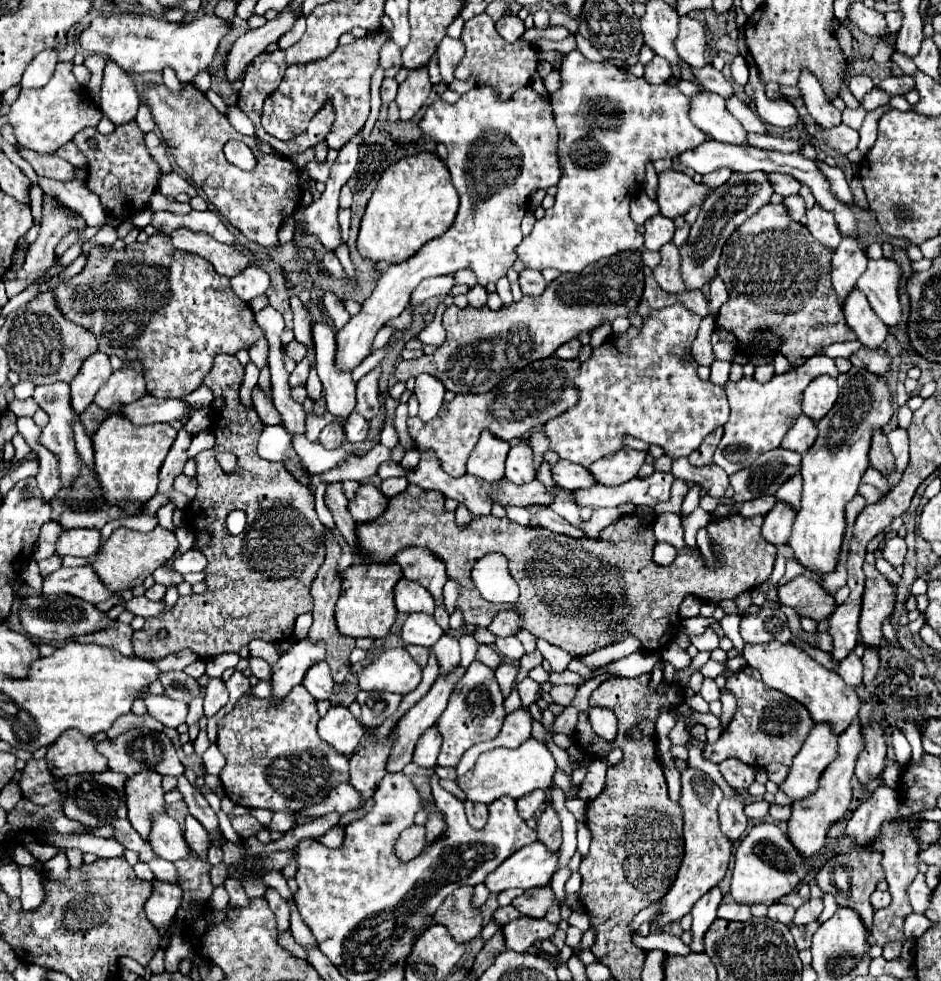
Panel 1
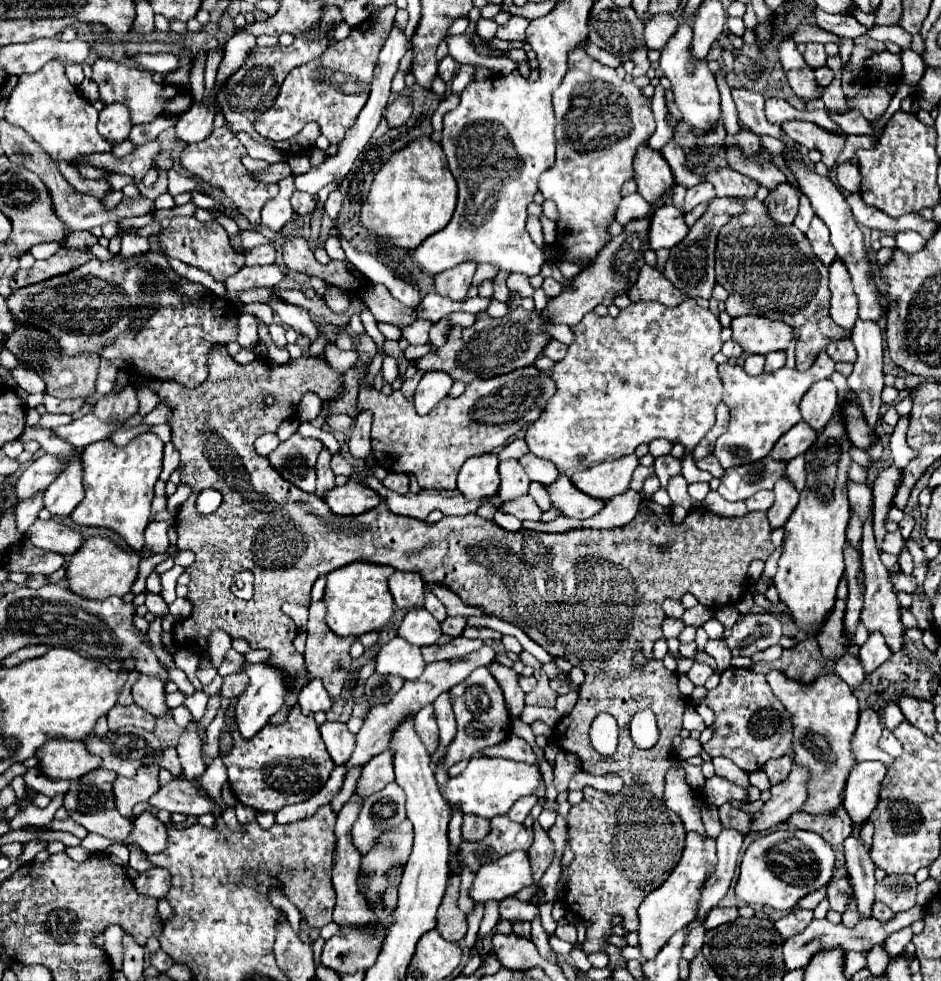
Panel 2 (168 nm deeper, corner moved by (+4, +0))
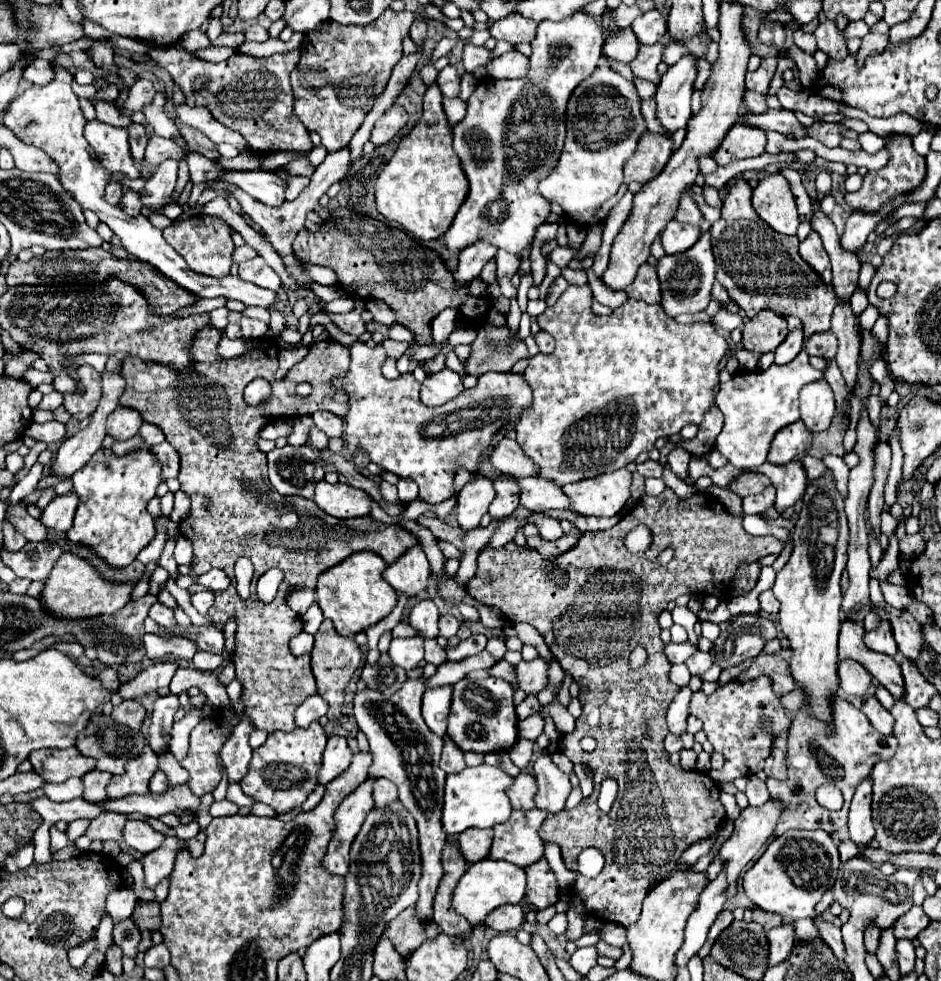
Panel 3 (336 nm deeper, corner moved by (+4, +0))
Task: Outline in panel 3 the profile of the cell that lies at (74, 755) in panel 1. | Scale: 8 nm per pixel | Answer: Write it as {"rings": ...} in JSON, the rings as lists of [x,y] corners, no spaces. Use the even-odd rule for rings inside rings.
{"rings":[[[75,747],[69,749],[41,749],[29,755],[35,773],[47,783],[63,783],[71,777],[83,777],[95,767],[91,757],[81,755]],[[41,765],[41,771],[39,771]]]}

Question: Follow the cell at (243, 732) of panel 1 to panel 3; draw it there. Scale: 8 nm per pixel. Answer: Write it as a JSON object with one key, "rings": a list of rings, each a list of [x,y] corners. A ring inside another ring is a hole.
{"rings":[[[313,721],[309,729],[295,727],[293,731],[275,731],[267,741],[253,751],[247,775],[241,779],[241,789],[253,801],[261,801],[273,807],[277,813],[287,813],[293,807],[299,807],[307,795],[317,787],[317,773],[321,767],[323,749],[327,743],[327,733]]]}

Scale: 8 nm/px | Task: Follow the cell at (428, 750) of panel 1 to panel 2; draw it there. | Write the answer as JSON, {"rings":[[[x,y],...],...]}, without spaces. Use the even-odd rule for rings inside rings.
{"rings":[[[433,703],[425,705],[425,707],[415,715],[415,731],[417,731],[417,735],[421,737],[421,741],[425,743],[425,747],[429,749],[429,753],[433,753],[433,751],[437,749],[437,741],[439,741],[439,727],[437,727]]]}

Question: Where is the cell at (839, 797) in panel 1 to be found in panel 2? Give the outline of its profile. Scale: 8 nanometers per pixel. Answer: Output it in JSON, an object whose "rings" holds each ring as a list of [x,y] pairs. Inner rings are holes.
{"rings":[[[873,709],[861,711],[857,733],[853,735],[853,741],[851,741],[851,749],[857,761],[865,761],[865,759],[879,759],[883,763],[891,761],[891,757],[877,747],[881,731],[883,731],[883,723],[879,713]]]}

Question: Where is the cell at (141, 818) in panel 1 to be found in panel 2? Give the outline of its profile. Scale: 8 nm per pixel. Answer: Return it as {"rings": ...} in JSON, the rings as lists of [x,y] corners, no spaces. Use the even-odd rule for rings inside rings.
{"rings":[[[143,765],[137,769],[137,775],[127,779],[127,777],[117,777],[113,781],[113,793],[115,793],[115,807],[123,817],[133,815],[133,807],[141,801],[149,801],[153,793],[159,789],[159,765]]]}

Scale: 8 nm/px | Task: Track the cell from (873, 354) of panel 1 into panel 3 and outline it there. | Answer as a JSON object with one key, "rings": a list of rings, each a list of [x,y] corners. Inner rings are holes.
{"rings":[[[831,331],[827,333],[815,333],[809,341],[805,341],[805,351],[809,355],[819,355],[825,359],[833,359],[837,353],[837,339]]]}

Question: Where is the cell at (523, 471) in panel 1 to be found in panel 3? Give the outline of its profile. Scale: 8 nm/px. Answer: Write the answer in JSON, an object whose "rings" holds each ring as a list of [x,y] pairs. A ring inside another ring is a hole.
{"rings":[[[513,475],[497,477],[495,491],[497,491],[497,497],[489,507],[489,515],[491,517],[509,517],[513,513],[513,509],[519,505],[517,477],[513,477]]]}

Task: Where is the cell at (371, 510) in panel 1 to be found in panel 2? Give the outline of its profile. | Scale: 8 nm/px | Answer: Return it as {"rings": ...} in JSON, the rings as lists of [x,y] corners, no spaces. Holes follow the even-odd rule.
{"rings":[[[349,479],[345,485],[335,485],[323,499],[337,515],[359,515],[377,507],[381,501],[373,489],[355,479]]]}

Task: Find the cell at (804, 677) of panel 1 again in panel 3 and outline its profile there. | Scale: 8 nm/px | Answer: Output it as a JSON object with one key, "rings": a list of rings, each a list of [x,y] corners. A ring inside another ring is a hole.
{"rings":[[[835,695],[831,701],[829,723],[813,717],[809,713],[809,707],[801,707],[795,713],[793,723],[789,727],[789,751],[787,751],[789,777],[787,781],[767,779],[767,789],[771,793],[771,799],[787,805],[775,827],[775,835],[783,835],[789,829],[823,829],[835,835],[839,829],[847,825],[847,811],[857,781],[861,781],[861,777],[867,777],[877,761],[891,759],[895,751],[897,751],[897,737],[879,735],[875,729],[871,729],[867,717],[839,695]],[[825,783],[831,783],[837,789],[841,789],[845,797],[841,811],[829,811],[815,801],[817,787]]]}

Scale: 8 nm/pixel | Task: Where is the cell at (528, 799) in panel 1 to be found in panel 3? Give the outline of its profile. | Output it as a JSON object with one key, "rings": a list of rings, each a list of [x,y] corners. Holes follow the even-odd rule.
{"rings":[[[521,771],[515,781],[513,787],[509,787],[509,799],[513,809],[517,811],[529,811],[535,807],[535,795],[537,795],[537,781],[533,775],[529,775],[527,771]]]}

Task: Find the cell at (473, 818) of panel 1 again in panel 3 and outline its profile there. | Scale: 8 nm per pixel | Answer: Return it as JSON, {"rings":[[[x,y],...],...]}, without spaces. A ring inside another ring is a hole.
{"rings":[[[475,827],[465,829],[459,835],[459,845],[465,861],[477,863],[485,859],[491,847],[491,839],[493,839],[493,829],[475,829]]]}

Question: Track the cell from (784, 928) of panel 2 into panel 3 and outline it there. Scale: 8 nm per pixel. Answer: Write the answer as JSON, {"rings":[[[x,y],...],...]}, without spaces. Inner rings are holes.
{"rings":[[[781,923],[779,927],[767,933],[769,937],[769,965],[777,965],[785,961],[793,949],[795,929],[791,923]]]}

